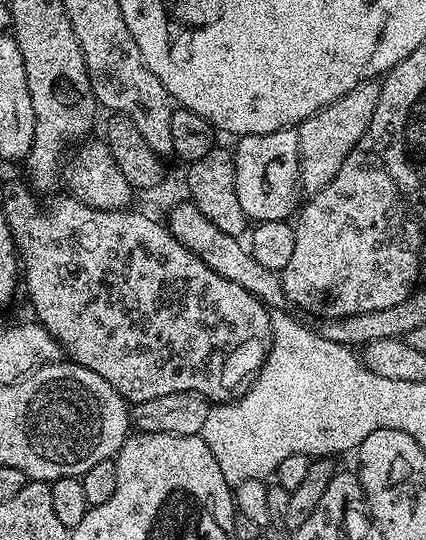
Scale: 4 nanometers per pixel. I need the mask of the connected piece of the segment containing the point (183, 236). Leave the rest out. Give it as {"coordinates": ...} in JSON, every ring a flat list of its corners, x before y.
{"coordinates":[[183,199,179,205,171,207,168,228,172,236,188,252,195,253,201,261,208,263,208,267,212,267,212,271,216,271,216,275,244,287,244,291,251,293,256,300,271,310,281,310,287,304,282,290,281,276,268,271,268,267,260,267,260,263,256,263,249,248,239,238,224,235,224,231,220,231,220,227,216,227,216,223,208,223,208,219,204,219,204,211,197,209,193,201]]}

